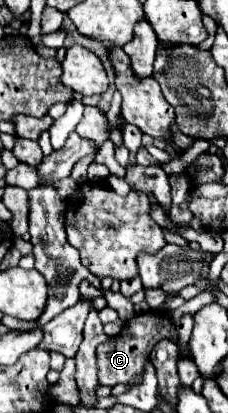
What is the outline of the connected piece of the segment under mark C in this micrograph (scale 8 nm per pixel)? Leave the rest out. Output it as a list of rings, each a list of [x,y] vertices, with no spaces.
[[[145,312],[145,314],[135,314],[133,316],[133,328],[123,328],[119,336],[115,336],[113,340],[107,340],[105,344],[97,346],[97,366],[99,366],[99,384],[101,386],[109,386],[113,388],[115,384],[131,384],[131,380],[135,382],[143,370],[145,370],[145,362],[149,360],[149,354],[153,350],[153,346],[159,340],[173,340],[177,342],[177,328],[173,322],[165,320],[163,314],[159,316],[157,312]]]

